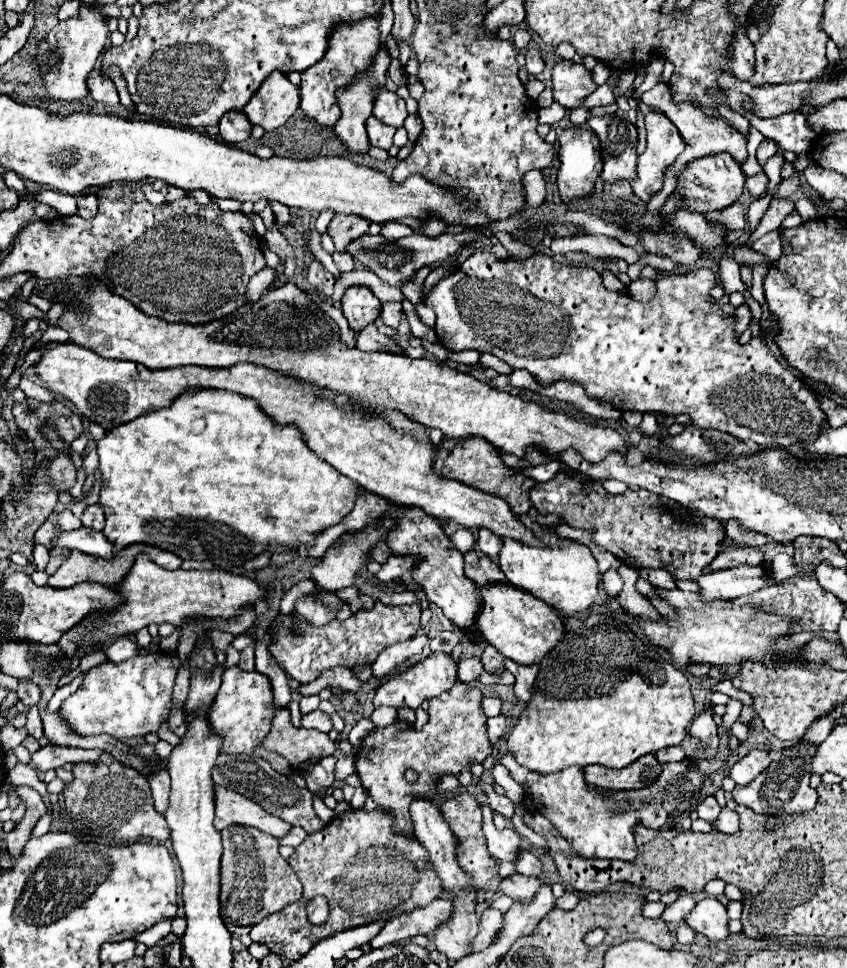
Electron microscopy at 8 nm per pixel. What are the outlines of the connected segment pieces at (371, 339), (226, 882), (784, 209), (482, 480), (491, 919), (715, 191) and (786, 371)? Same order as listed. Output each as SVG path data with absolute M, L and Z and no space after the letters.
M368 324L368 328L364 328L362 332L358 332L358 348L364 350L364 352L390 350L390 346L392 346L392 352L394 354L400 354L402 352L402 348L392 338L380 334L374 324Z
M228 826L222 830L222 842L224 842L224 854L222 854L222 896L220 896L220 912L224 916L226 926L230 928L232 936L242 936L252 930L254 924L258 924L262 918L278 912L278 908L284 908L292 902L298 902L302 898L302 884L298 876L292 872L290 864L278 854L278 838L268 836L266 832L260 832L258 828L248 826Z
M774 198L774 200L770 202L770 206L768 206L768 210L766 210L764 218L760 220L758 228L750 234L750 238L748 238L748 242L746 242L746 244L750 246L754 240L758 240L760 236L764 236L766 232L778 230L778 228L780 228L780 224L782 224L782 220L784 220L788 214L792 214L794 210L796 210L796 208L794 208L794 202Z
M470 436L470 438L464 438L462 442L456 444L456 448L448 454L448 458L444 460L444 468L442 468L442 476L446 478L454 478L454 480L460 480L468 486L474 486L482 492L488 492L488 494L496 494L496 496L502 496L510 508L518 514L526 514L530 510L530 498L528 498L528 492L534 488L536 480L512 470L510 466L506 466L496 450L494 444L490 444L488 440L482 440L480 436Z
M494 908L484 910L482 918L480 918L480 932L470 944L472 952L480 952L480 950L488 948L488 944L492 944L496 932L500 930L500 924L502 924L502 912L494 910Z
M712 154L698 160L692 160L686 164L686 168L676 176L676 188L674 192L680 194L682 202L688 206L688 210L694 212L710 212L710 210L722 210L738 200L738 196L744 190L746 176L740 168L740 164L728 156L728 154Z
M474 252L464 264L460 264L460 268L456 272L452 272L450 276L446 276L444 280L440 280L430 294L426 296L426 306L430 306L436 312L436 334L438 340L452 352L460 352L460 350L470 350L476 348L478 352L492 352L496 354L500 360L504 360L508 366L516 368L524 368L528 370L538 384L542 386L550 386L558 380L566 380L566 382L574 382L574 384L582 384L586 394L590 398L596 398L600 402L608 402L614 404L614 408L618 410L638 410L638 412L660 412L660 414L670 414L670 416L680 416L686 414L690 416L690 420L698 426L698 428L714 428L714 430L722 430L728 432L740 440L752 440L758 446L766 448L766 446L780 446L786 448L790 444L806 444L810 440L814 440L820 434L822 424L826 424L826 414L820 408L820 400L818 400L818 392L814 392L808 384L804 384L798 376L794 376L790 372L790 368L786 368L782 362L776 360L776 356L770 352L770 346L766 344L766 330L760 328L760 334L754 336L750 342L740 344L738 342L738 334L736 334L736 316L728 316L722 314L722 310L716 306L714 298L710 296L710 290L716 286L716 274L710 268L700 268L688 274L664 274L658 278L656 284L656 294L650 302L636 302L634 298L630 298L628 294L622 292L612 292L604 286L602 276L588 266L570 266L570 264L562 264L558 260L554 260L552 256L544 254L544 252L536 252L532 258L518 262L518 260L498 260L494 258L494 254L490 252Z

